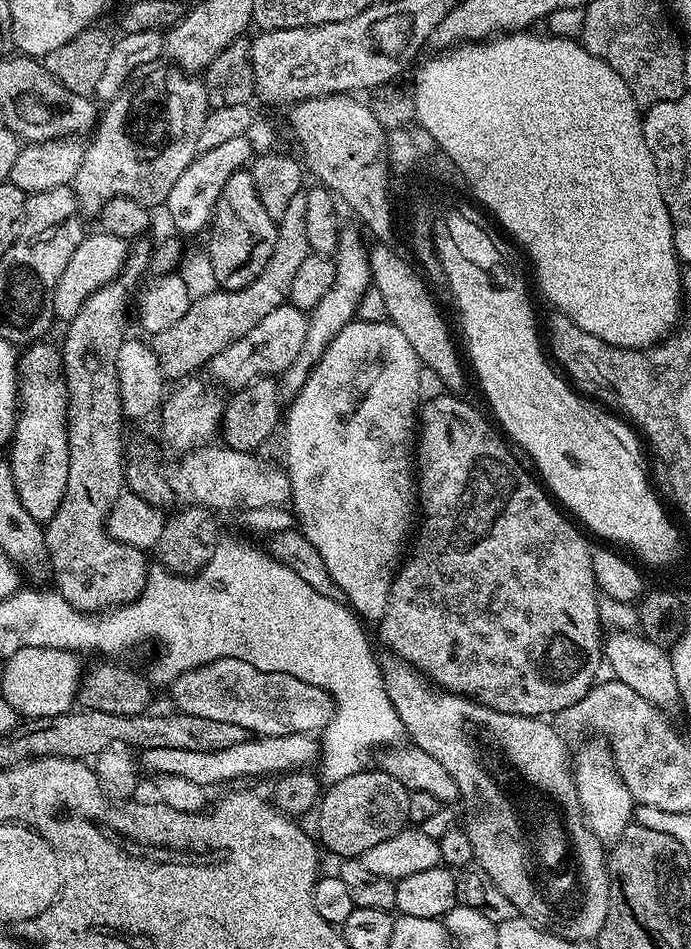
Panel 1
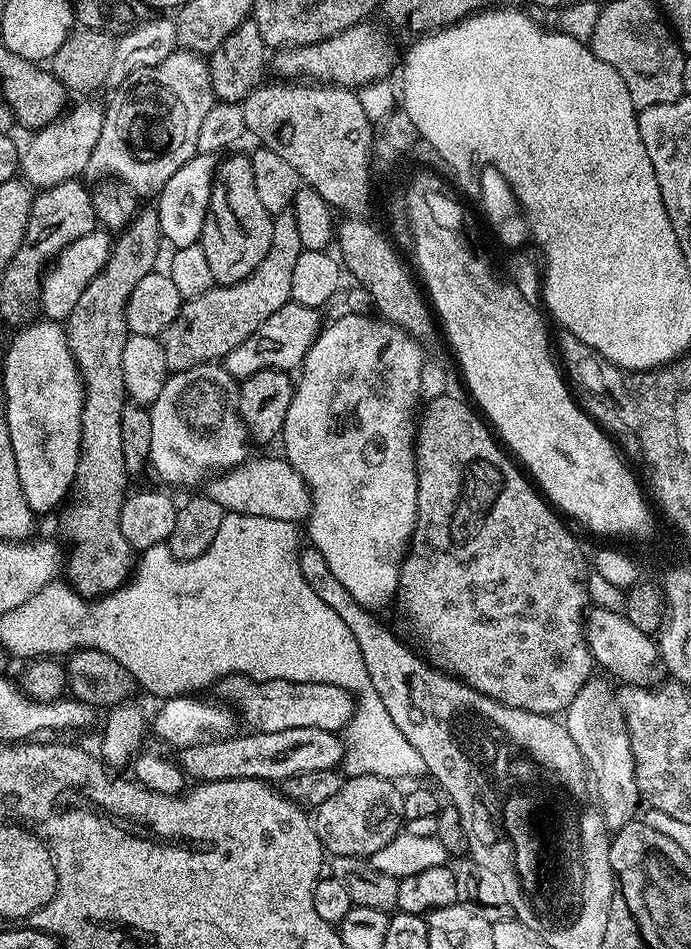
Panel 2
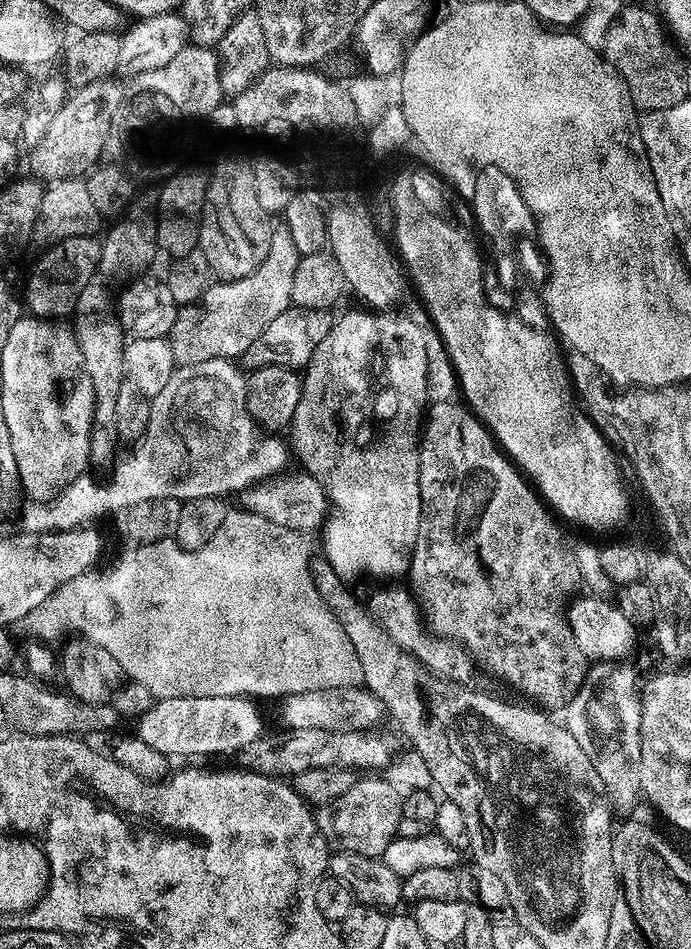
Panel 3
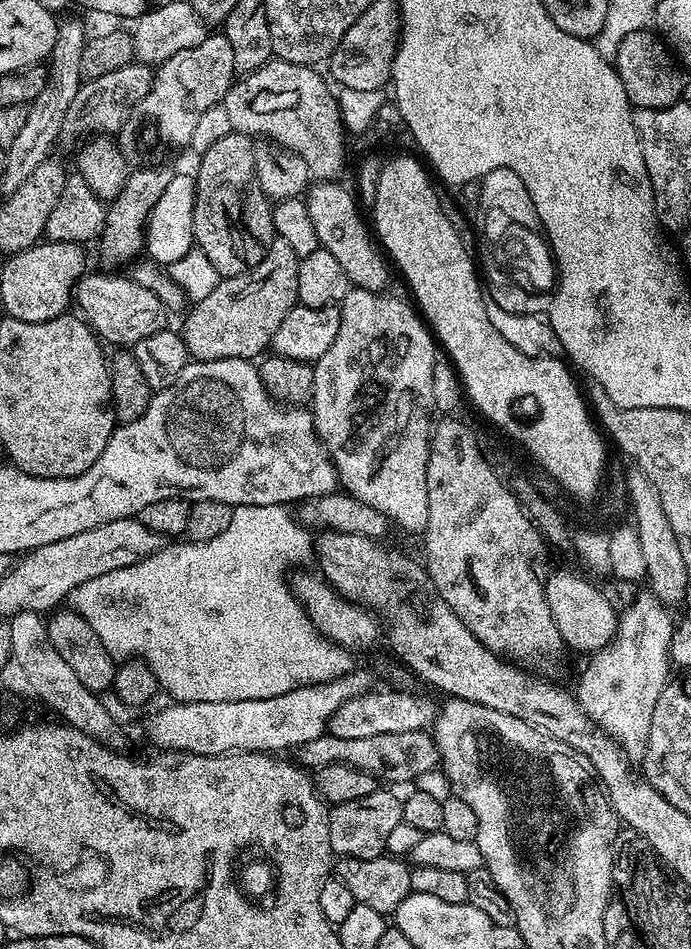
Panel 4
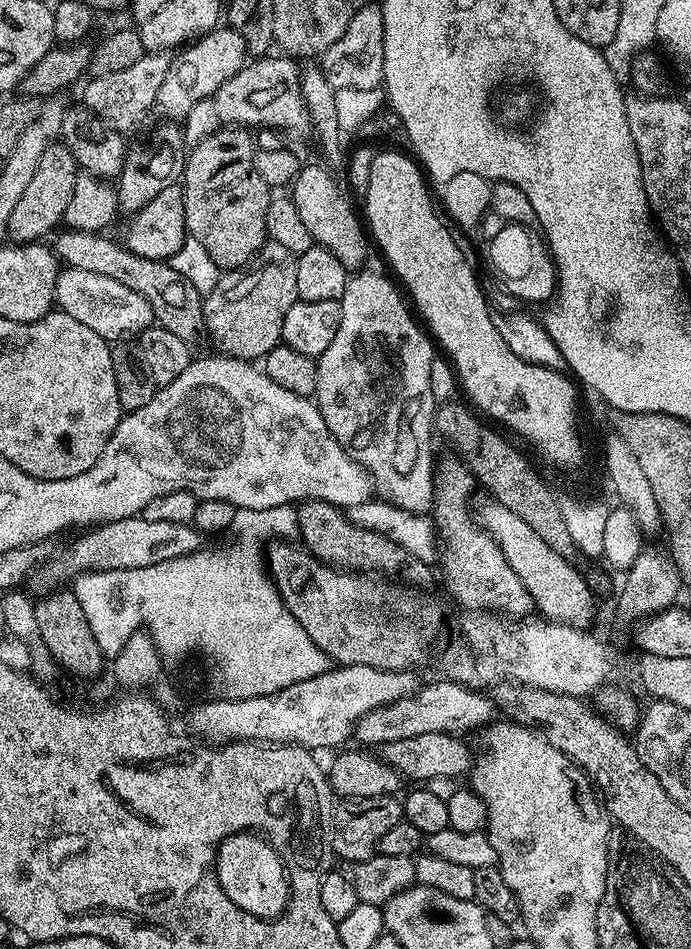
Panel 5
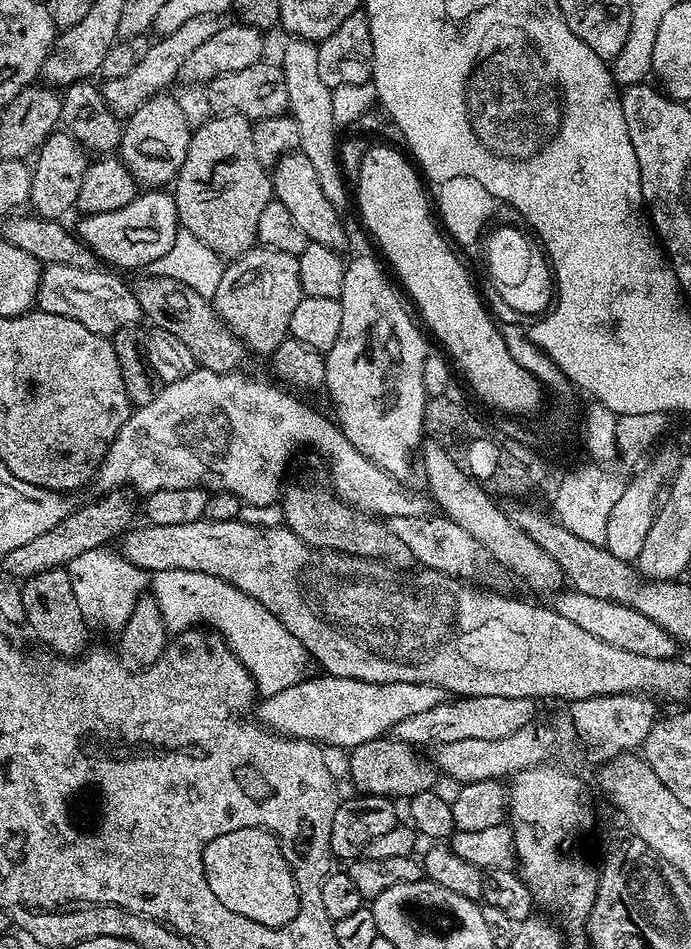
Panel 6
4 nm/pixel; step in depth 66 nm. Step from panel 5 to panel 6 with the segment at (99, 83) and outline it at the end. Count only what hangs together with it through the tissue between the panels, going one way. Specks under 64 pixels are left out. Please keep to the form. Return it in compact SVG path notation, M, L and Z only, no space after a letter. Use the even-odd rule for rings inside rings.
M223 15L190 18L190 22L178 26L178 30L174 30L174 34L161 36L155 42L149 43L142 62L138 62L138 66L134 66L134 70L130 70L130 74L125 74L122 78L103 81L102 95L104 101L108 103L108 109L117 118L126 118L130 114L134 114L134 110L138 110L138 106L142 106L142 102L146 102L152 96L161 95L167 89L164 87L175 76L179 77L183 73L186 58L190 58L190 54L194 54L194 50L198 50L198 46L202 46L207 40L214 38L214 34L218 34L218 30L222 30L225 23Z

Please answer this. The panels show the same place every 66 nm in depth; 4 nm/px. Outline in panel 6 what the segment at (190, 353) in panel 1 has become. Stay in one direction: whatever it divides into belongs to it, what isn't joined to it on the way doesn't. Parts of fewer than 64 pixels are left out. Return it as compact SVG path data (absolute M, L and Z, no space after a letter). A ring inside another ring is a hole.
M257 246L246 254L237 256L225 267L222 282L218 282L218 290L210 297L210 303L221 322L228 327L232 335L242 341L249 353L264 352L264 354L270 354L281 342L289 339L290 318L294 314L294 306L298 306L301 298L296 257L286 254L282 250Z

